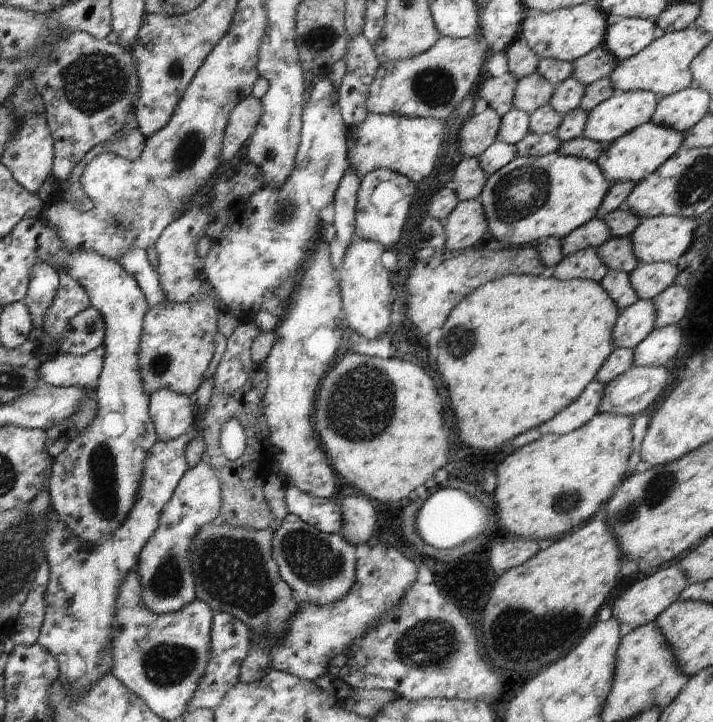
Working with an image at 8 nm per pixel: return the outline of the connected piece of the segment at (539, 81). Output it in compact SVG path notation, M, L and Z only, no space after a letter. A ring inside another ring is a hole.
M534 72L517 82L513 108L525 113L534 112L537 108L549 104L553 92L553 84L550 84L540 73Z

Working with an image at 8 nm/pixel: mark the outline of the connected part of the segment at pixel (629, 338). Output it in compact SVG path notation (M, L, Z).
M638 299L628 308L620 311L614 328L611 330L611 342L614 347L633 349L655 329L656 309L652 301Z

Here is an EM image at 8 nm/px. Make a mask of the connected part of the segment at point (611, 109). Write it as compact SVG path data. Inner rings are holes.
M620 91L595 106L589 113L582 137L599 143L613 143L618 137L651 120L659 96L652 91Z

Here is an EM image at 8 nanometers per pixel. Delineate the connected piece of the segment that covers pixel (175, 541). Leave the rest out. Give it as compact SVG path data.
M201 460L196 466L189 466L174 489L172 498L162 509L158 526L154 534L147 540L145 547L140 551L139 562L136 564L141 576L142 602L147 609L156 614L168 614L180 610L185 604L190 604L196 599L195 578L191 567L191 546L197 532L203 526L214 522L219 516L221 504L221 482L218 480L217 472L210 466L210 463Z

